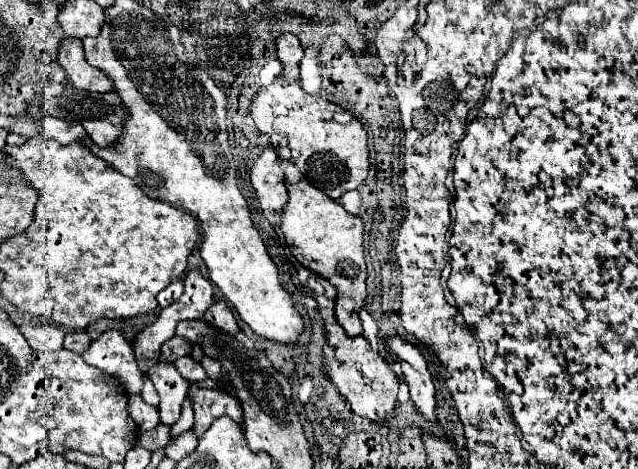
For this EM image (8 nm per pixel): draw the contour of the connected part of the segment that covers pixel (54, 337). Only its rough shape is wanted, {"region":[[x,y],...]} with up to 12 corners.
{"region":[[46,323],[16,327],[36,351],[62,349],[64,331]]}

